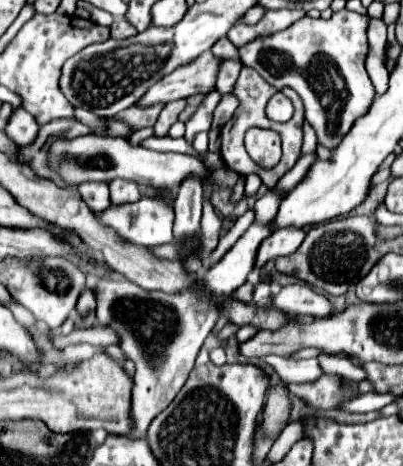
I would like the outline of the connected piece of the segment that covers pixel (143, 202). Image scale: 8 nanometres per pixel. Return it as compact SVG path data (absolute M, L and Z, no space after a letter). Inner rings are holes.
M143 195L137 203L123 203L121 207L107 207L105 211L95 213L105 227L113 227L123 239L137 245L163 245L173 241L173 205L167 199L149 199L149 195Z

